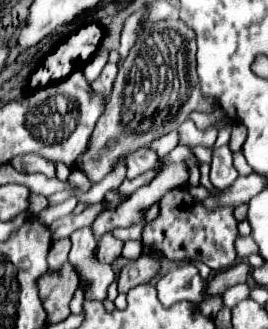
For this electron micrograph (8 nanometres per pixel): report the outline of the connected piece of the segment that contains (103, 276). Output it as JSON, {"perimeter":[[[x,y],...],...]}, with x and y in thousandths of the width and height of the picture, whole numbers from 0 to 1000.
{"perimeter":[[[336,690],[299,693],[261,717],[269,760],[261,760],[261,796],[291,815],[291,833],[306,833],[328,851],[321,906],[336,912],[396,912],[403,869],[433,851],[433,833],[410,802],[381,802],[347,763],[362,733]]]}

